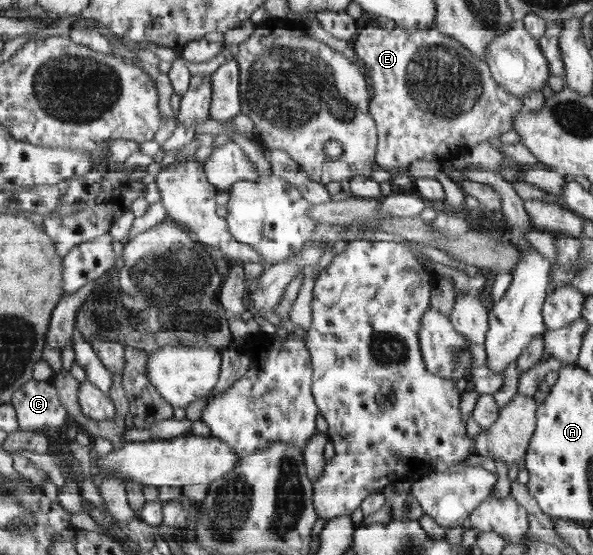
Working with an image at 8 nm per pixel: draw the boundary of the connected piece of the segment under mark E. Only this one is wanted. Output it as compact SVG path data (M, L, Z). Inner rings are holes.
M376 21L362 23L361 31L357 35L357 40L354 44L354 51L361 63L361 66L368 74L370 81L370 88L372 90L371 113L374 120L376 120L378 130L378 147L376 153L376 161L381 168L390 173L406 173L410 163L416 159L424 159L426 161L441 161L444 159L459 159L460 151L468 149L472 151L476 146L482 142L497 143L502 133L514 129L514 114L518 114L520 110L524 109L524 103L521 98L510 93L504 86L500 85L491 73L490 66L487 60L482 60L478 54L474 54L472 50L468 49L462 42L456 38L450 37L440 30L426 29L426 31L406 31L402 27L395 26L394 29L388 31L378 25Z

